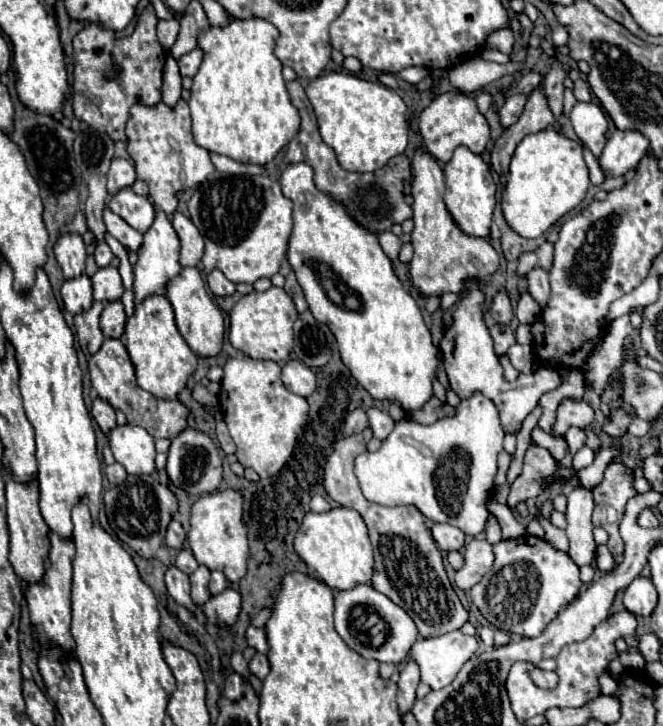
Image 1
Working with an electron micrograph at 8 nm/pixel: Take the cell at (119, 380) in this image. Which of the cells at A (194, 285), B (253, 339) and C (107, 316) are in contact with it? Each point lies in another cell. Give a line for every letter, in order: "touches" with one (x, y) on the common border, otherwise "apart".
A: apart
B: apart
C: touches (113, 338)

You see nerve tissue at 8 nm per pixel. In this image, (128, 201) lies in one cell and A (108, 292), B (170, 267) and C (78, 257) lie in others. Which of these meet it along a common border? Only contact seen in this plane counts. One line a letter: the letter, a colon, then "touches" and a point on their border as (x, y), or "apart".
A: apart
B: touches (152, 221)
C: apart

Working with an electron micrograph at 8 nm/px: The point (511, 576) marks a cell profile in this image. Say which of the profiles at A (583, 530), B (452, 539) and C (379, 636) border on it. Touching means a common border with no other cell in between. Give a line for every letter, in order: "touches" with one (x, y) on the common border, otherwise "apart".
A: touches (573, 560)
B: apart
C: apart

